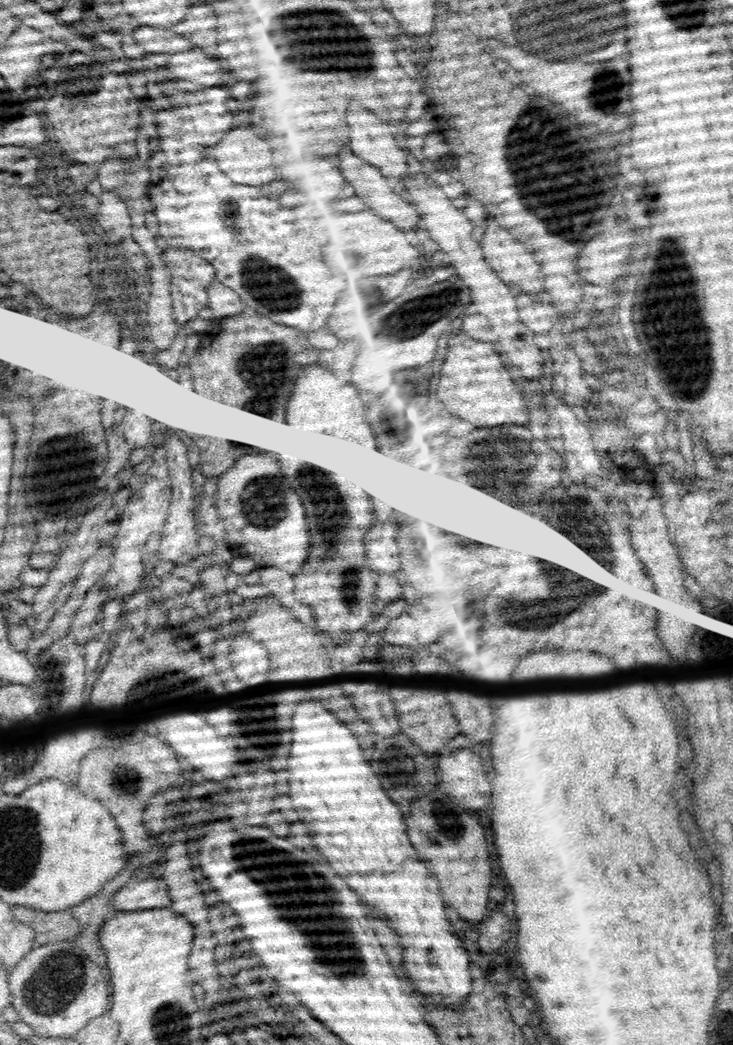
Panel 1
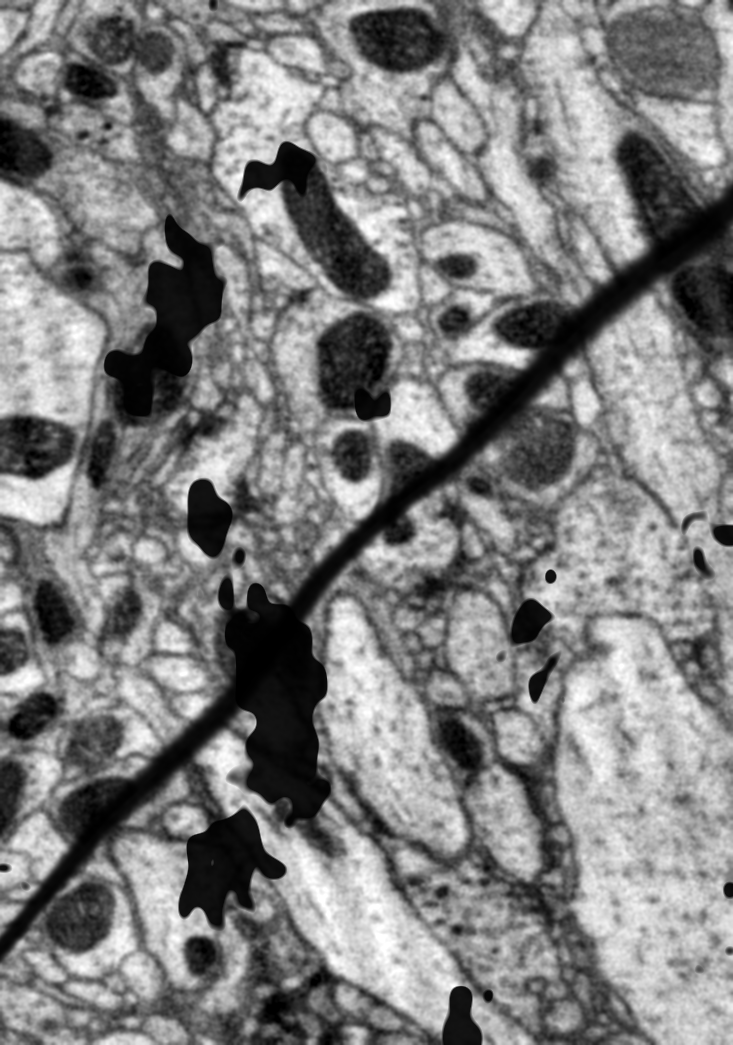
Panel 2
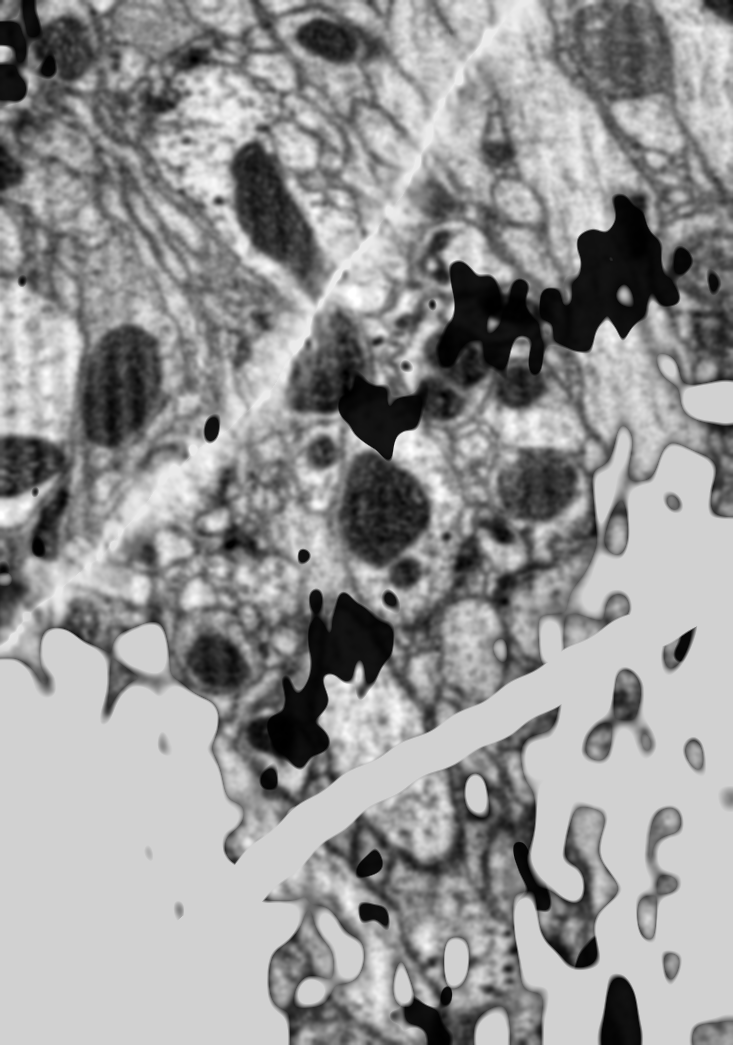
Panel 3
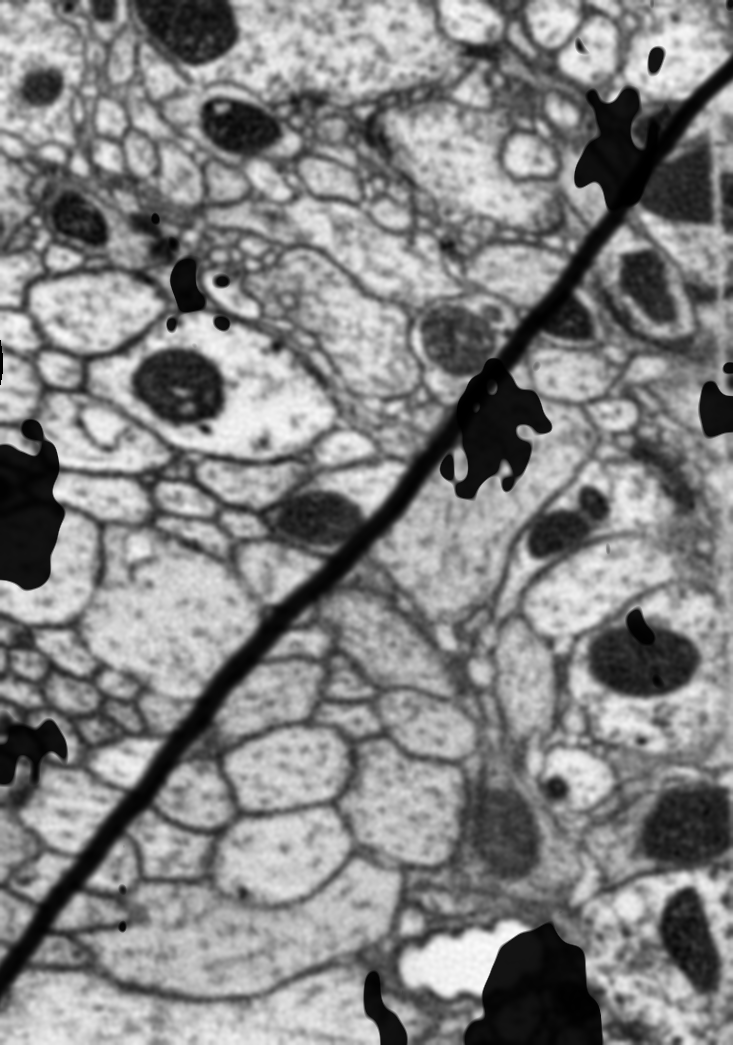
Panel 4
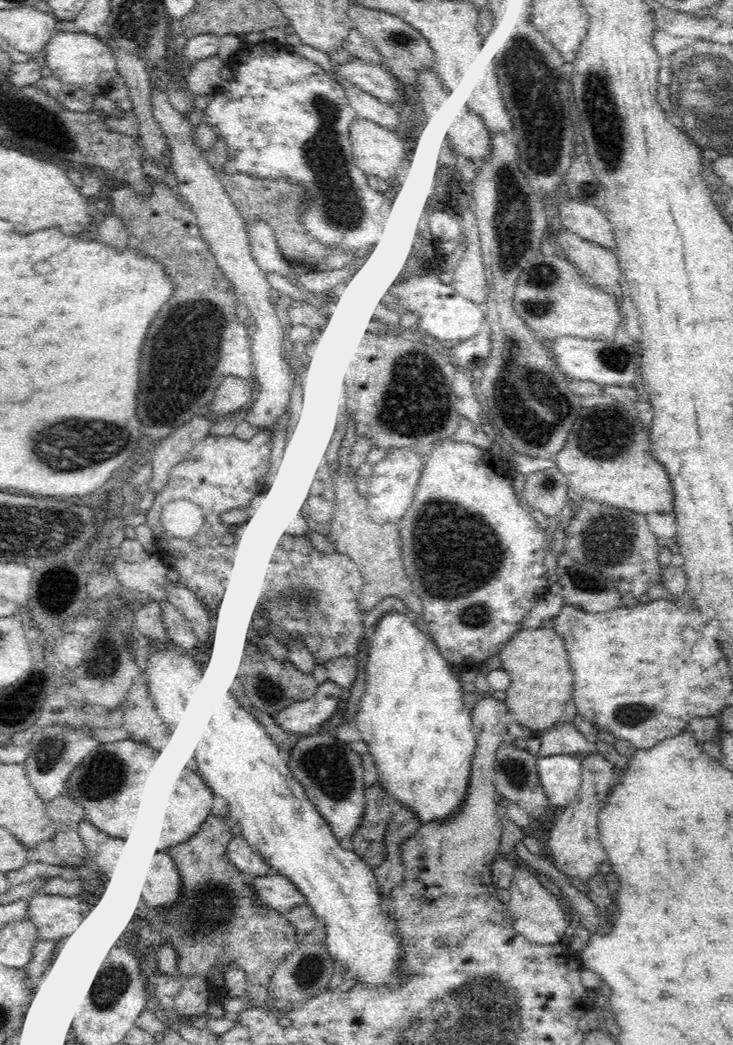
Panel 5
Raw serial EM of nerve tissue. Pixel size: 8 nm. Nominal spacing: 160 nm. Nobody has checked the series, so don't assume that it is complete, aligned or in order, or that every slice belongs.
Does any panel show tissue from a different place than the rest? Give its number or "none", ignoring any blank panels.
4

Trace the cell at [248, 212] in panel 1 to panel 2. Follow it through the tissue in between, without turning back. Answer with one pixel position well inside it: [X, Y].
[360, 246]

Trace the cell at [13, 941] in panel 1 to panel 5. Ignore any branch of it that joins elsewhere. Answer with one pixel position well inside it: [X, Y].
[1, 798]

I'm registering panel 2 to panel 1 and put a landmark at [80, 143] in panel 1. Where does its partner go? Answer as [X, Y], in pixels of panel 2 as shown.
[158, 111]

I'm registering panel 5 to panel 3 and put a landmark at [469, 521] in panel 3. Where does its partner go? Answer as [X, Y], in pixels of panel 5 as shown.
[537, 559]

